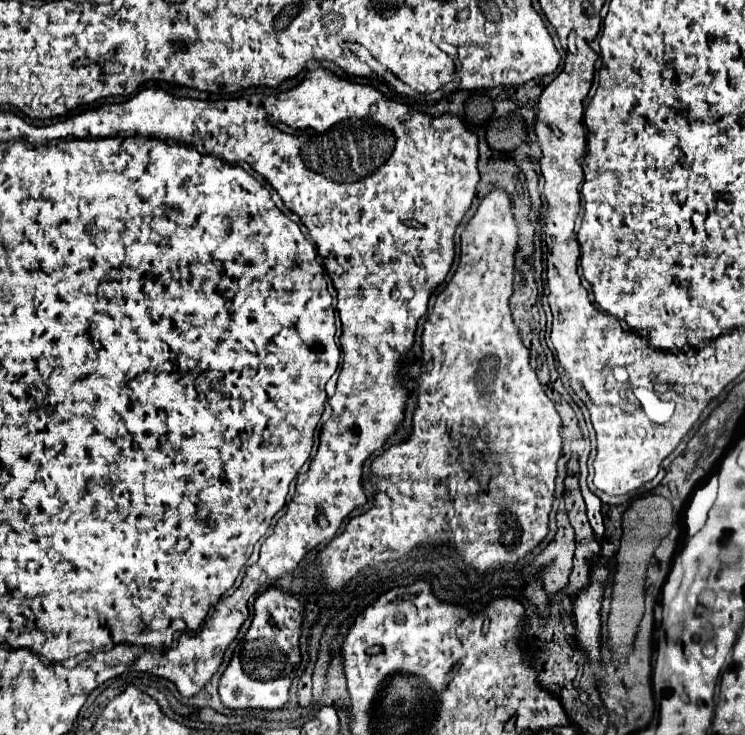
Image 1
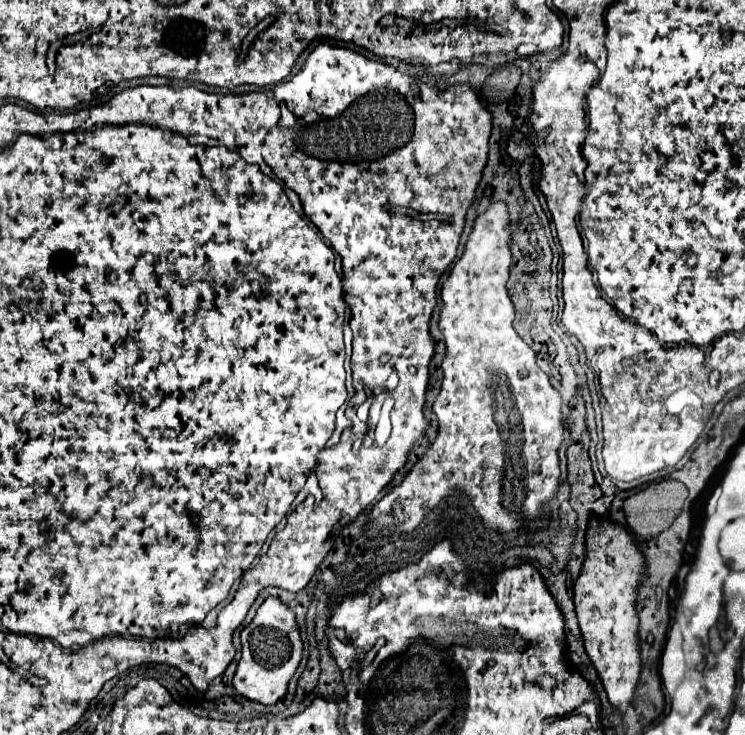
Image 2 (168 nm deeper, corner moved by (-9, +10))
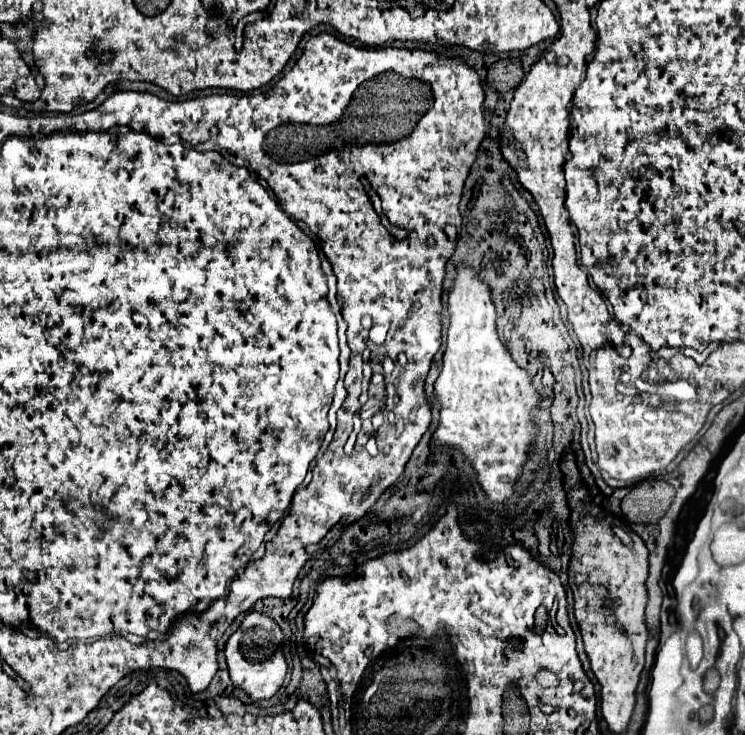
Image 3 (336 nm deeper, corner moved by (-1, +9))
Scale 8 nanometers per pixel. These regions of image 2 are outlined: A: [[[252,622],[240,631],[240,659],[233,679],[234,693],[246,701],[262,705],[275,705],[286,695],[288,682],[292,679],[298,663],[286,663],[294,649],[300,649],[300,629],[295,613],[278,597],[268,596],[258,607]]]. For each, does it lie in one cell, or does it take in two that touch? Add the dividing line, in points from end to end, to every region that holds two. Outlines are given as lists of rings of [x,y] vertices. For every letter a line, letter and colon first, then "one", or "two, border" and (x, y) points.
A: one

